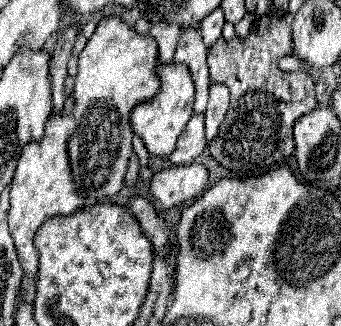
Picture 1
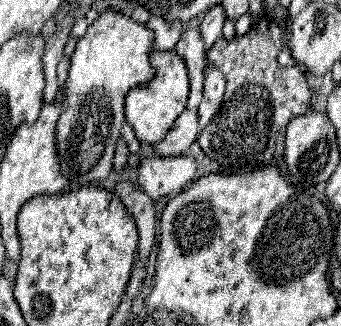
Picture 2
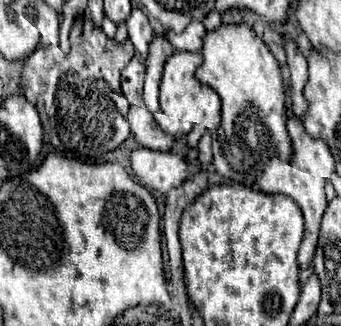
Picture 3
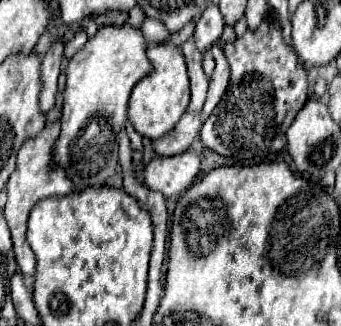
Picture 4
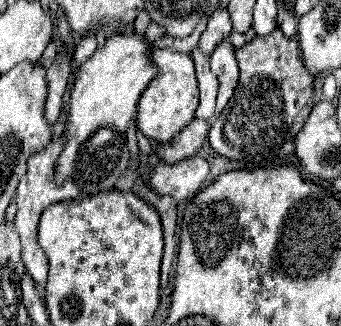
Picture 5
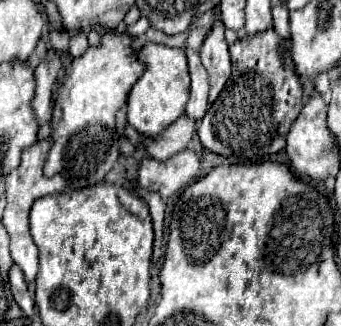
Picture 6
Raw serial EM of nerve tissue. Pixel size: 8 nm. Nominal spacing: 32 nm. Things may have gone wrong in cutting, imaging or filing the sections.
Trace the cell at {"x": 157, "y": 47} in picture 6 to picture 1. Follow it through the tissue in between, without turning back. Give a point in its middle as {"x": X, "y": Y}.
{"x": 159, "y": 122}

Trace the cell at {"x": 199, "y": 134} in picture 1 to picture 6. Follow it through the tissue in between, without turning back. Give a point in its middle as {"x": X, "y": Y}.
{"x": 176, "y": 139}

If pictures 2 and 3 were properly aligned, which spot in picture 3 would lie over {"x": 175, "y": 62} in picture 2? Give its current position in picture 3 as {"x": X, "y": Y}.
{"x": 172, "y": 65}

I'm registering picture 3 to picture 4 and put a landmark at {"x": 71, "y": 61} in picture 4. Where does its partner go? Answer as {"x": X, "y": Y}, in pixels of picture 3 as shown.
{"x": 278, "y": 66}

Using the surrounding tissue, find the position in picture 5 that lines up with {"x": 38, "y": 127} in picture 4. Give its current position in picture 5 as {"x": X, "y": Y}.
{"x": 47, "y": 133}

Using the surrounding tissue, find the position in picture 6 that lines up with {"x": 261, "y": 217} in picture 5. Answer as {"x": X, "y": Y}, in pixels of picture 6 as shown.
{"x": 251, "y": 213}

